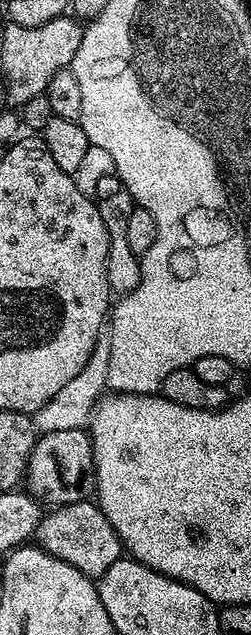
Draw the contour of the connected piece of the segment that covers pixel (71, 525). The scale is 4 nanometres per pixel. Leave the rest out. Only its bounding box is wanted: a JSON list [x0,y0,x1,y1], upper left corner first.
[37,500,125,580]

